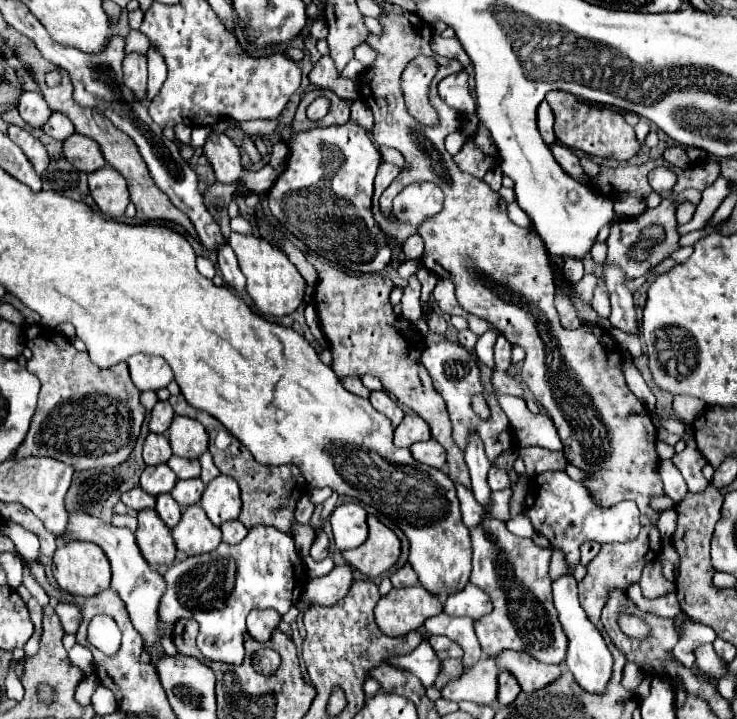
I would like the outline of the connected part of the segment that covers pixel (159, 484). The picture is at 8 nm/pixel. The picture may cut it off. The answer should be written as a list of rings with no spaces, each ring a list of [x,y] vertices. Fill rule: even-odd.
[[[167,464],[147,466],[141,474],[141,488],[151,496],[169,492],[175,486],[175,482],[177,482],[177,476],[173,474],[173,470]]]

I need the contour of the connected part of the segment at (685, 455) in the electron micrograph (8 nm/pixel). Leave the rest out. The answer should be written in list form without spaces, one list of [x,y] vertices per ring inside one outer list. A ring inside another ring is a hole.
[[[693,436],[687,440],[687,448],[681,454],[673,456],[673,464],[683,474],[689,492],[705,492],[707,490],[709,480],[705,480],[701,474],[701,468],[707,464],[707,460],[703,458],[703,454],[699,454]]]

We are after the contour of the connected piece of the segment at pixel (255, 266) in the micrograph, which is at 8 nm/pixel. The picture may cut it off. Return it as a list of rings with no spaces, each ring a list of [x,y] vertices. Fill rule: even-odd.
[[[235,232],[229,236],[229,246],[235,250],[239,268],[247,278],[247,294],[253,298],[253,302],[261,312],[273,316],[285,316],[291,314],[303,302],[305,280],[279,248],[271,246],[265,238],[243,236]]]

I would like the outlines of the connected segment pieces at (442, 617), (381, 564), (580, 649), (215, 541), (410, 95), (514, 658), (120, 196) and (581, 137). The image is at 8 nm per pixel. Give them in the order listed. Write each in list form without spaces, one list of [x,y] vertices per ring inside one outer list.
[[[441,612],[433,618],[427,618],[425,628],[429,634],[443,634],[463,648],[463,668],[465,666],[469,668],[479,662],[482,649],[477,642],[475,632],[473,632],[473,620],[471,618],[455,618],[455,616],[447,616],[445,612]]]
[[[369,516],[367,524],[369,524],[367,540],[353,550],[343,550],[341,556],[351,568],[359,570],[367,578],[377,578],[397,562],[401,554],[401,542],[375,516]]]
[[[563,574],[559,580],[553,582],[553,602],[555,602],[555,610],[559,614],[561,628],[563,628],[565,636],[567,636],[567,640],[569,640],[565,666],[571,670],[571,674],[575,676],[575,680],[587,692],[593,692],[593,694],[603,692],[605,686],[607,686],[607,682],[609,682],[609,678],[611,678],[613,658],[611,658],[611,652],[605,646],[605,640],[599,634],[599,630],[585,616],[579,600],[577,600],[577,580],[571,574]]]
[[[193,504],[183,508],[181,520],[173,528],[173,538],[179,550],[187,556],[197,556],[211,552],[221,544],[221,530],[211,524],[199,504]]]
[[[417,56],[407,64],[401,80],[409,112],[423,124],[435,124],[437,112],[429,106],[429,84],[437,72],[437,62],[427,56]]]
[[[503,650],[501,654],[495,656],[495,664],[501,670],[507,670],[509,674],[513,674],[523,692],[539,690],[561,674],[561,666],[543,664],[531,654],[517,652],[517,650]]]
[[[103,166],[89,174],[89,190],[99,210],[109,218],[121,218],[129,204],[125,178],[111,166]]]
[[[553,90],[545,96],[549,102],[553,114],[555,114],[555,136],[559,142],[567,148],[581,150],[591,156],[601,156],[601,158],[615,158],[615,160],[629,160],[637,150],[639,142],[635,138],[633,126],[629,126],[623,118],[621,112],[609,108],[609,106],[599,106],[599,104],[587,104],[567,92]]]

